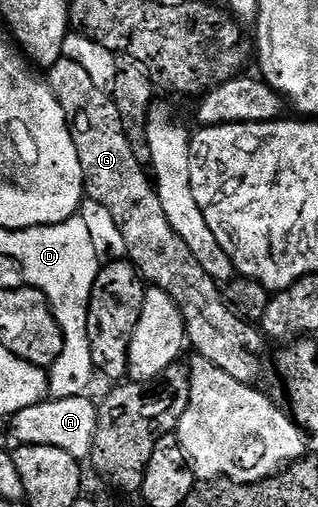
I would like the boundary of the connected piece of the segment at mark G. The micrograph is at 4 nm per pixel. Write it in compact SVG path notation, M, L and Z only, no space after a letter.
M62 57L60 60L48 71L48 84L50 90L56 95L56 99L60 103L60 107L64 107L64 115L66 116L66 122L70 125L70 134L72 139L76 143L76 155L80 155L80 167L82 168L82 184L84 186L84 193L87 198L96 203L100 203L100 206L104 207L108 211L109 215L112 215L112 220L116 223L116 227L119 228L120 234L124 237L124 243L126 244L126 257L131 265L138 268L138 272L142 274L143 282L149 283L153 288L162 289L167 292L168 295L175 300L176 307L182 312L182 318L186 321L186 339L189 348L193 350L195 354L204 359L208 359L208 363L216 363L216 367L220 367L220 371L226 372L228 375L232 375L232 379L240 379L240 383L245 385L254 385L258 383L258 380L266 373L266 344L268 344L267 338L264 336L261 328L257 324L246 321L243 317L239 317L237 313L231 309L229 303L224 296L224 289L219 282L212 279L212 275L208 275L208 271L204 271L204 267L200 267L199 261L196 259L196 255L192 255L192 251L188 251L188 243L184 243L184 239L180 239L180 235L176 235L176 231L172 231L172 223L168 223L168 215L164 215L164 207L160 207L160 199L158 198L158 190L154 188L152 184L152 177L149 172L143 167L141 163L136 159L136 155L132 151L132 147L128 143L128 135L124 131L124 123L120 119L120 111L116 111L116 103L113 96L104 91L100 91L100 87L96 87L96 83L92 83L91 77L88 75L88 71L84 71L84 67L80 67L80 63L72 63L72 59Z

